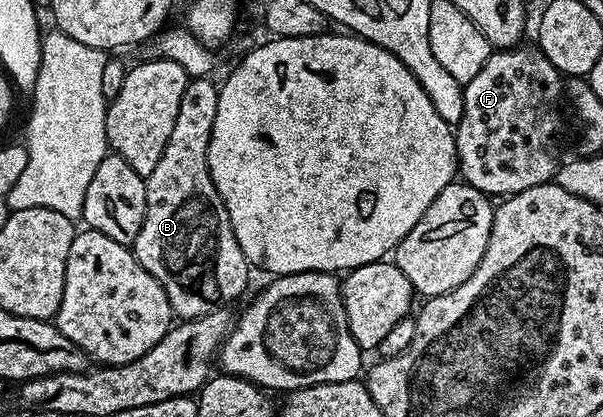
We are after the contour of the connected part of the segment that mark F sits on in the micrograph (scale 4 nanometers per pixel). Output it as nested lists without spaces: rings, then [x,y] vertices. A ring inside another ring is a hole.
[[[520,45],[518,47],[510,47],[504,51],[495,49],[485,61],[485,65],[481,65],[481,70],[477,72],[477,77],[473,77],[473,81],[463,84],[463,108],[461,109],[461,121],[454,124],[455,148],[459,154],[459,170],[462,182],[468,183],[473,189],[477,189],[482,195],[488,197],[506,197],[516,195],[525,189],[533,189],[533,185],[541,185],[542,183],[550,183],[556,178],[557,172],[561,166],[561,158],[559,159],[559,130],[563,127],[563,99],[565,100],[565,79],[558,69],[553,65],[553,61],[549,61],[549,57],[543,55],[543,51],[538,45]]]

